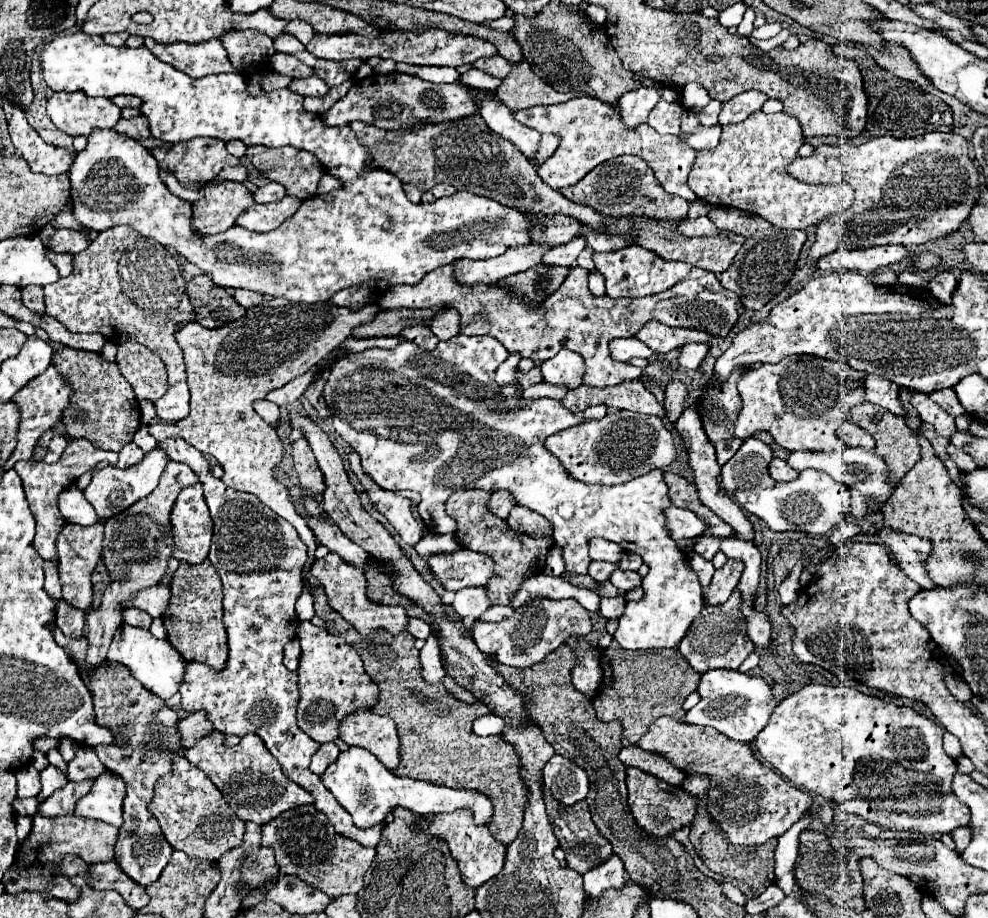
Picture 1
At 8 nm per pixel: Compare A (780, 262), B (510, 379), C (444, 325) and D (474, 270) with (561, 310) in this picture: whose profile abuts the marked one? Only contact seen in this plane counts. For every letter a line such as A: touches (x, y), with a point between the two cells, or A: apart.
A: touches (728, 289)
B: touches (515, 354)
C: touches (460, 317)
D: touches (466, 286)

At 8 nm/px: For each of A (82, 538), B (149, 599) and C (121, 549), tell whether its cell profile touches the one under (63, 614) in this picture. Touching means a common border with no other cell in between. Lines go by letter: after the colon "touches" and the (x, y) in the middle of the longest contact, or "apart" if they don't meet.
A: touches (73, 606)
B: apart
C: touches (85, 624)

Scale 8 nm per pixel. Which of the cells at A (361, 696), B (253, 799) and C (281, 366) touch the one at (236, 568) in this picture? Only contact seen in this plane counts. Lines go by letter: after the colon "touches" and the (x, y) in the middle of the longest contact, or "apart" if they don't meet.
A: touches (296, 710)
B: touches (280, 764)
C: touches (271, 510)

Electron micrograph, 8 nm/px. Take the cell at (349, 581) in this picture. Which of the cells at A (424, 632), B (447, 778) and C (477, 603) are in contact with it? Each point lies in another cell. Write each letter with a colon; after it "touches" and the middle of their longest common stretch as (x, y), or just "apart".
A: touches (408, 623)
B: touches (353, 625)
C: apart

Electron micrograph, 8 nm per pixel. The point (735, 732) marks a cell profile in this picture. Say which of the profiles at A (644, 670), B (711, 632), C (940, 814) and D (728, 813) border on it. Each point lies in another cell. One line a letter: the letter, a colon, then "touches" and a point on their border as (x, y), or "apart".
A: touches (698, 682)
B: touches (719, 668)
C: touches (767, 721)
D: touches (717, 732)

